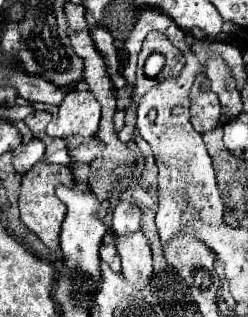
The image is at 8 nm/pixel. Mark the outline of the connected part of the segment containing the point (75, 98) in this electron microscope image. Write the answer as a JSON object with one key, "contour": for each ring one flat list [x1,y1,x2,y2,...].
{"contour":[[73,90,59,106,59,118,47,124,47,134,67,138,79,134,83,138,95,136,99,128,101,104,89,90]]}

